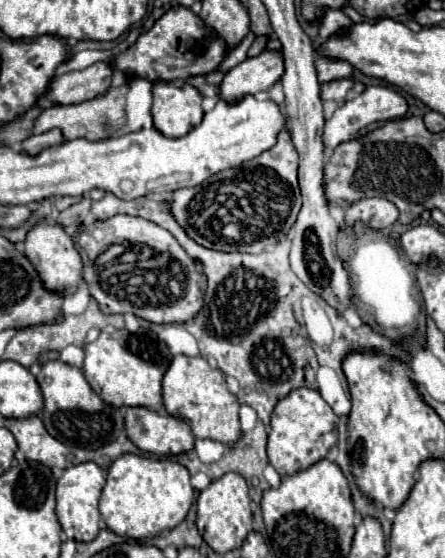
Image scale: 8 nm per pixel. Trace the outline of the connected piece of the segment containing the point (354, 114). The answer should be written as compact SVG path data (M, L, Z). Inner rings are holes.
M373 85L373 87L367 87L365 93L361 93L359 97L351 99L351 101L345 101L343 105L337 107L335 115L325 123L325 133L323 133L323 141L325 141L325 147L333 149L337 147L339 143L343 141L349 141L359 129L363 129L365 125L369 123L375 123L375 121L391 121L391 119L401 119L405 117L409 111L409 105L407 105L407 99L397 93L395 89L391 87L383 87L383 85Z

